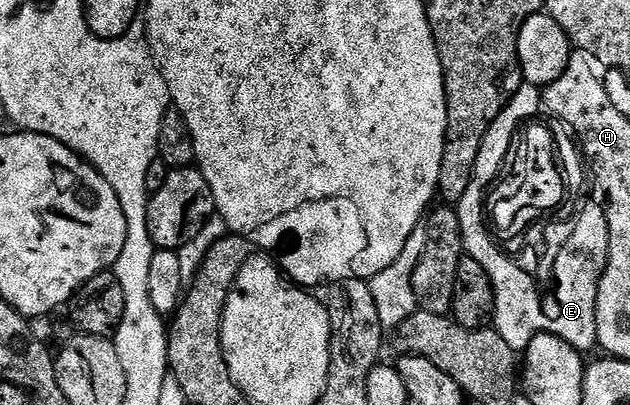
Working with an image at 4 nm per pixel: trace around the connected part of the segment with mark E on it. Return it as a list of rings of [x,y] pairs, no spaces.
[[[523,84],[509,99],[507,106],[497,115],[497,119],[489,127],[485,139],[479,148],[477,163],[473,171],[473,179],[469,183],[469,191],[457,202],[460,217],[460,230],[463,232],[463,247],[466,256],[477,259],[491,280],[495,292],[495,312],[493,328],[500,333],[509,347],[516,351],[526,349],[530,340],[538,333],[555,333],[563,337],[573,348],[587,355],[597,345],[597,295],[599,280],[603,277],[608,263],[609,223],[606,208],[600,203],[583,201],[585,181],[571,181],[571,177],[559,177],[561,181],[561,197],[555,205],[545,205],[543,209],[535,209],[533,217],[527,217],[525,211],[517,211],[521,205],[513,205],[513,225],[503,231],[495,231],[497,221],[493,221],[493,213],[497,205],[515,199],[523,191],[525,168],[511,167],[503,160],[505,143],[510,140],[516,118],[531,117],[543,108],[543,95],[540,86]]]

